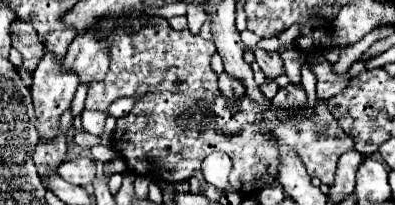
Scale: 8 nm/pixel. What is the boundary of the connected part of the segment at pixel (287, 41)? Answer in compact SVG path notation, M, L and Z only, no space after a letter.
M294 24L290 28L285 30L282 33L282 35L278 37L281 42L281 46L278 52L282 53L282 52L289 50L293 46L293 42L295 38L299 35L299 33L300 33L300 29L297 24Z

